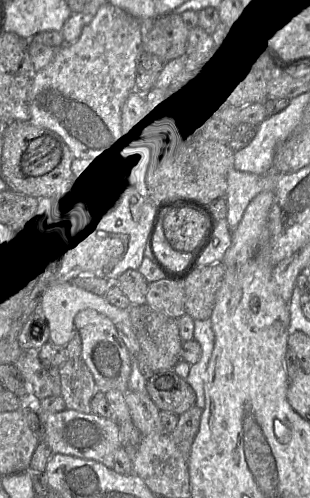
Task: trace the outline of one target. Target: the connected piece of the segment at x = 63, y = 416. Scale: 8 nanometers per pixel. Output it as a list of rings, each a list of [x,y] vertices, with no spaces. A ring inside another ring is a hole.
[[[65,408],[58,412],[39,411],[43,426],[43,438],[52,453],[60,453],[85,459],[96,460],[112,468],[114,455],[122,446],[118,424],[111,418],[93,412],[84,413]]]

